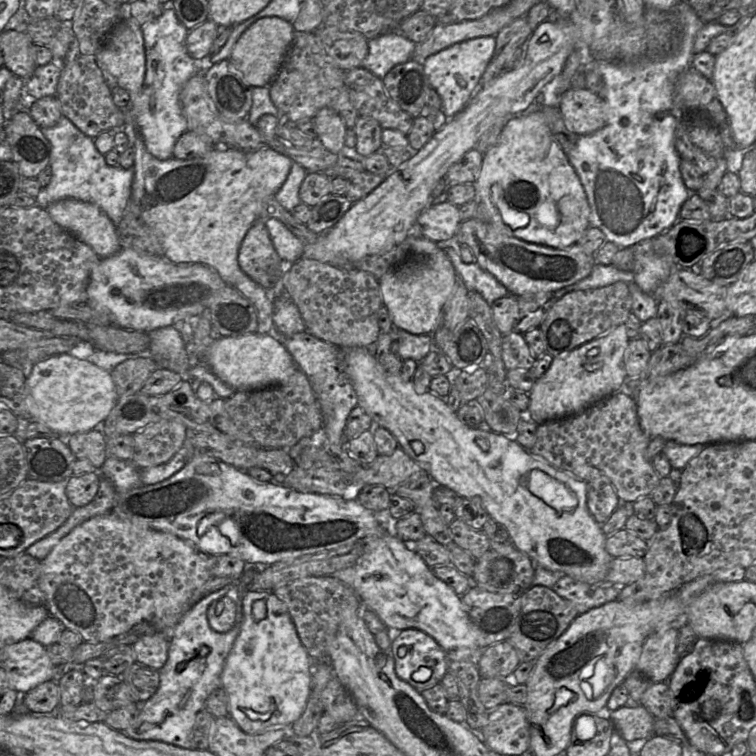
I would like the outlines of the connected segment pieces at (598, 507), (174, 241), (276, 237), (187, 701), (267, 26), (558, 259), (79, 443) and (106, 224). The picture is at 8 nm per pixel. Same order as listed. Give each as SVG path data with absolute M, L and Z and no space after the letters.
M607 477L587 482L587 506L595 521L603 525L621 501Z
M140 135L133 149L135 159L131 198L140 207L143 221L159 236L164 258L176 264L203 264L214 269L227 285L235 288L254 305L258 316L257 333L268 334L273 327L273 297L244 274L238 264L238 252L246 233L258 221L263 201L275 196L287 179L294 163L292 159L271 148L242 151L216 147L205 156L190 160L159 160L148 152Z
M270 218L265 222L265 227L281 260L295 263L302 258L304 243L282 222Z
M236 583L224 586L222 589L207 594L201 598L193 607L182 617L168 634L169 650L168 659L165 665L159 670L159 687L155 694L140 703L140 714L135 724L124 732L127 736L135 740L161 741L175 745L184 749L194 749L193 726L197 713L204 709L206 700L210 693L221 686L223 667L237 636L240 633L243 623L243 609L241 604L236 604L237 621L233 628L226 633L215 632L209 625L207 612L210 604L215 600L227 595L231 589L236 588Z
M264 17L252 24L233 47L229 61L242 80L251 87L269 86L282 66L295 37L293 24L280 17Z
M474 217L461 222L455 238L473 251L476 263L494 275L507 288L508 295L554 293L589 276L596 263L595 253L584 249L579 243L566 249L530 243L503 234L496 226Z
M95 429L70 435L65 440L77 458L88 459L96 469L100 469L108 457L107 438Z
M62 199L50 204L46 210L57 225L88 244L101 259L122 248L116 226L96 205Z

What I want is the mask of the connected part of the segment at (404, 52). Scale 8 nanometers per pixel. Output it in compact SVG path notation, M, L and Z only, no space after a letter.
M390 31L368 40L368 54L361 67L383 79L396 65L412 59L416 44L399 31Z

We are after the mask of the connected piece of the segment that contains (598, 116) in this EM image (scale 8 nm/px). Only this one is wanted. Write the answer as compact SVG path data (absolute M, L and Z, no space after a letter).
M570 88L562 94L558 108L567 128L579 136L592 134L606 124L603 99L587 89Z

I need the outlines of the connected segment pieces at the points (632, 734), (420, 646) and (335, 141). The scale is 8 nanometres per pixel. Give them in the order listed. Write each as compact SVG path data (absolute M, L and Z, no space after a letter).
M629 701L621 708L608 710L608 714L615 732L626 742L646 740L653 735L655 717L641 704Z
M408 628L392 642L397 676L418 691L440 683L448 672L447 653L425 632Z
M324 107L317 112L313 121L321 145L332 153L341 154L347 130L342 117L332 108Z

